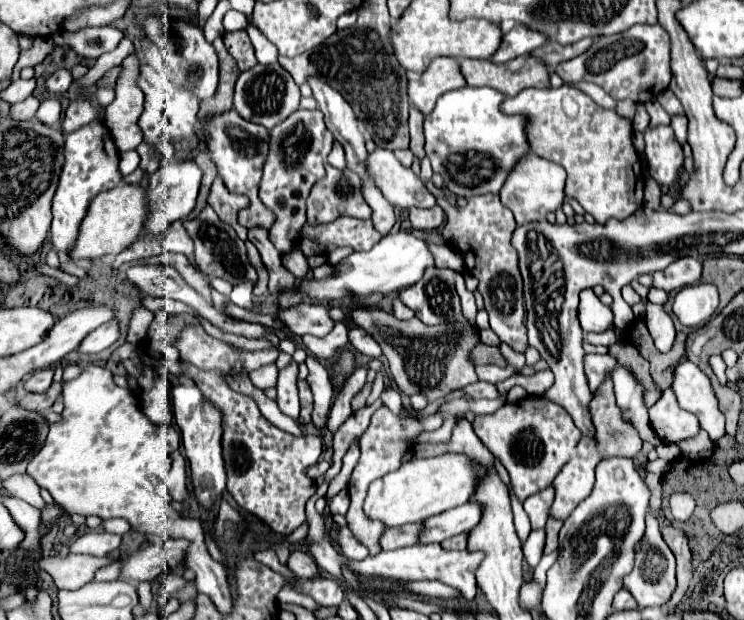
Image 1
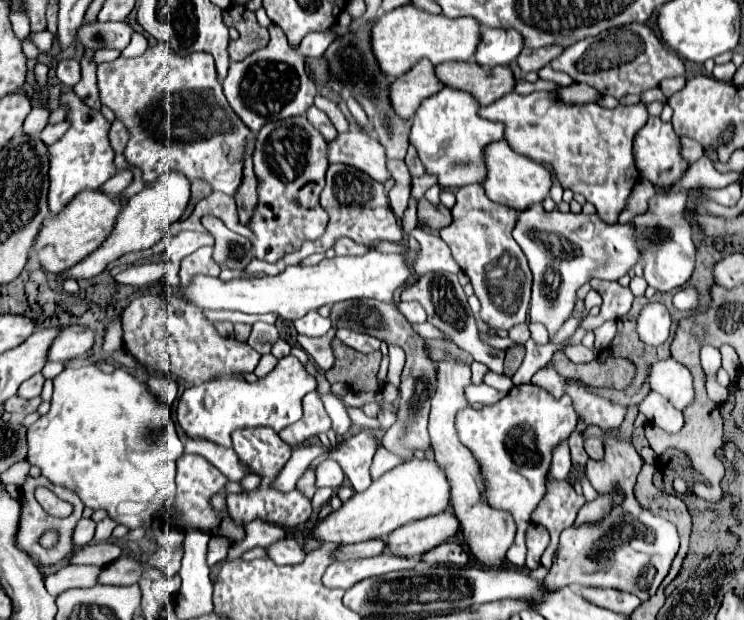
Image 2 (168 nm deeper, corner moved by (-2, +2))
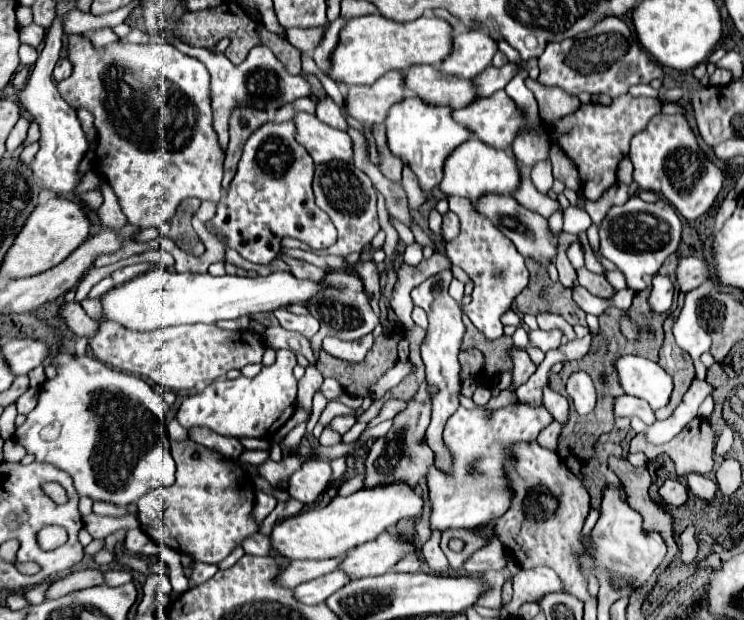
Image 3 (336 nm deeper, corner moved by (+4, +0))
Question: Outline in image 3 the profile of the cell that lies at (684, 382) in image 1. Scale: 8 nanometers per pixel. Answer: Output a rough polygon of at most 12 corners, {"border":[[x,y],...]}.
{"border":[[626,354],[612,366],[624,394],[664,408],[672,378],[656,362]]}

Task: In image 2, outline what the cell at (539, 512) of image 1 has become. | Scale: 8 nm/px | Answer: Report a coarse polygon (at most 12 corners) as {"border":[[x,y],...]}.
{"border":[[564,442],[554,450],[552,480],[564,480],[570,470],[570,450]]}

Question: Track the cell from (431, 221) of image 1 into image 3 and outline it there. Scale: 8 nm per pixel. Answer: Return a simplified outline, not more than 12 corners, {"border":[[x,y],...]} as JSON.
{"border":[[454,212],[444,216],[444,240],[460,234],[460,222]]}

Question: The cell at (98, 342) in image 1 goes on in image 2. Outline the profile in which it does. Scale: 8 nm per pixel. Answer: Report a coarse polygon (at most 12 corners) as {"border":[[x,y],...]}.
{"border":[[68,326],[54,340],[48,360],[80,358],[96,332]]}

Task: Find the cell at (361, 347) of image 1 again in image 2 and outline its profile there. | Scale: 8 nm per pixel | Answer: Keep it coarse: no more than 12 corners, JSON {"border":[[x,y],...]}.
{"border":[[338,330],[346,346],[370,354],[380,350],[380,340],[368,334]]}

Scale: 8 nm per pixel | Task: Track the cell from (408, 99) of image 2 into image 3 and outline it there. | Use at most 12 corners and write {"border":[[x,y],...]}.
{"border":[[386,72],[370,86],[350,86],[344,112],[382,124],[404,98],[402,72]]}

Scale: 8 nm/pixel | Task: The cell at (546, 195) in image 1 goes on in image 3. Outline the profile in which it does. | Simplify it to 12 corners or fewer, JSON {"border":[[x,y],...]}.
{"border":[[476,136],[446,158],[438,188],[476,200],[512,194],[520,170],[510,150]]}

